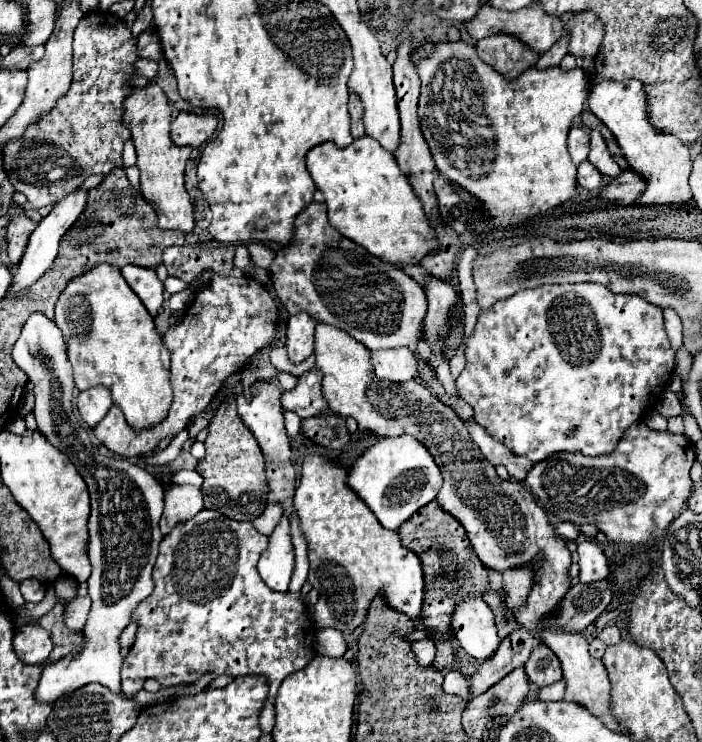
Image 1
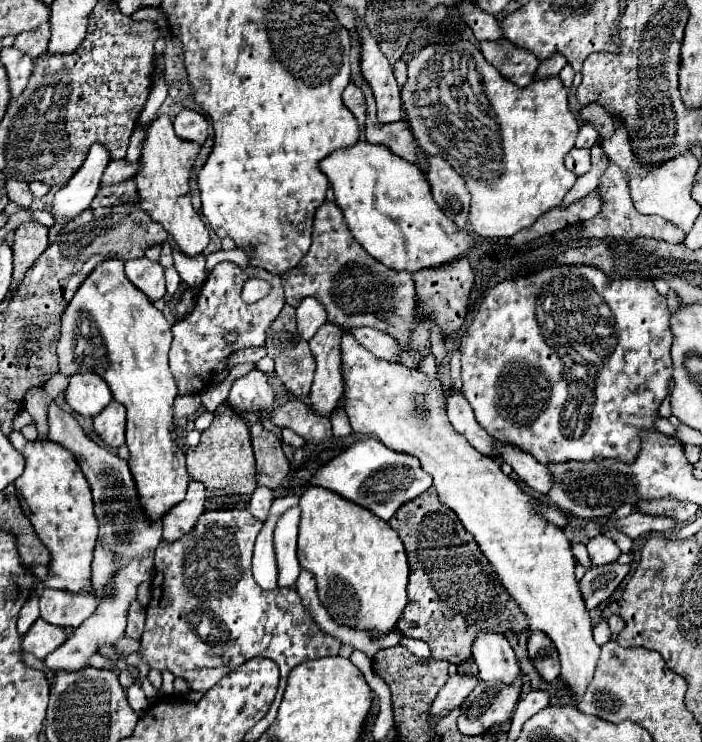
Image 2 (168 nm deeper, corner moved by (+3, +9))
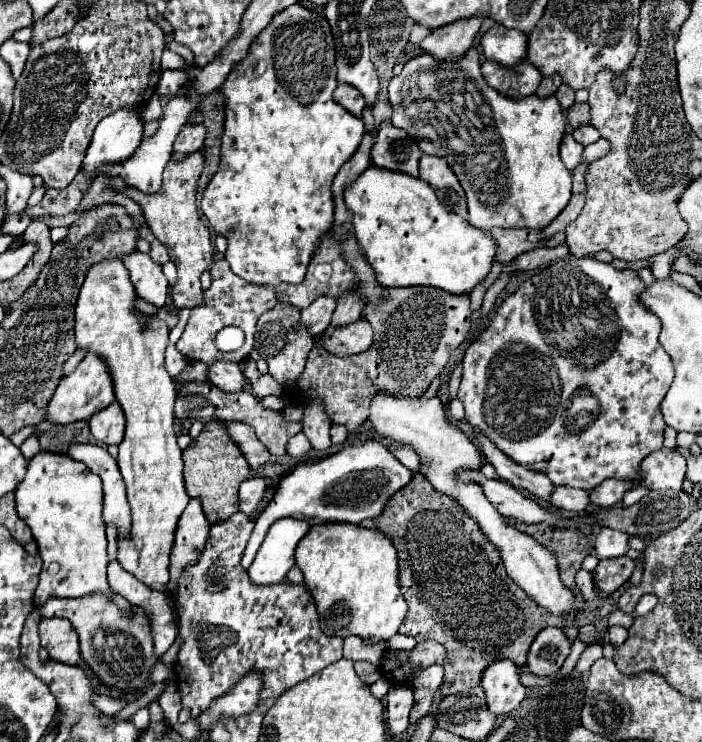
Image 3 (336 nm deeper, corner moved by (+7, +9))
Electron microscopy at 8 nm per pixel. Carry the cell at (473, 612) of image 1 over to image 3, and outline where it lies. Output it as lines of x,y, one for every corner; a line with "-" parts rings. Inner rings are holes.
494,660
488,664
482,672
480,686
486,692
490,712
496,716
510,714
526,698
526,688
512,660

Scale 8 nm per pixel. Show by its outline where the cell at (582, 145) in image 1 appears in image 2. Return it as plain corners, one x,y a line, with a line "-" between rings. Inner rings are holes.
584,124
584,126
580,128
580,132
578,132
576,148
592,148
596,142
598,142
598,132
594,130
594,126

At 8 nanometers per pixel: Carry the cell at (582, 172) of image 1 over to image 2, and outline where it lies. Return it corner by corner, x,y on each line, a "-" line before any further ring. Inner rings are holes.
572,148
568,154
566,154
566,160
564,160
566,168
572,170
576,176
582,176
588,172
590,168
590,152
584,150
584,148

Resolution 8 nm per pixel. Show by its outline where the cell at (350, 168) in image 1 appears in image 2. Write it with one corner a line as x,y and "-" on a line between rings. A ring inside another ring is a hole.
358,142
348,150
332,152
322,160
320,168
332,184
350,232
376,262
392,270
408,270
414,274
466,258
476,250
476,240
446,218
434,202
424,172
400,160
400,156
388,152
388,148

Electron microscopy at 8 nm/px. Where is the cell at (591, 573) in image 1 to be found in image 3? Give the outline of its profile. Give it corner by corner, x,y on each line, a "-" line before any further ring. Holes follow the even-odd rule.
602,528
600,534
596,536
594,542
594,552
596,556
602,558
618,558
628,552
628,534
612,528

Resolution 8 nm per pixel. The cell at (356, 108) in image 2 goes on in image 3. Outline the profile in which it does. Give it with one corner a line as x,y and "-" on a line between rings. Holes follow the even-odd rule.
338,84
338,88
334,90
334,100
340,106
344,106
350,114
354,114
356,118
362,116
362,110
366,106
360,92
356,92
356,88
352,88
350,84

